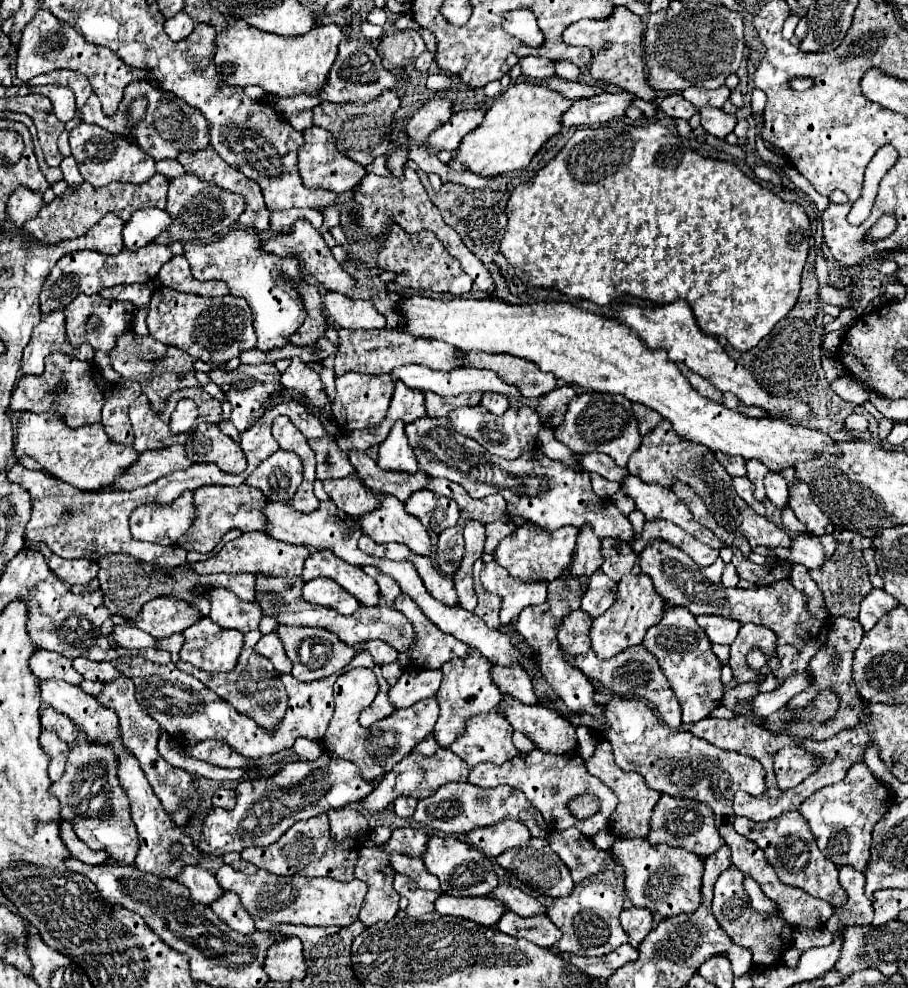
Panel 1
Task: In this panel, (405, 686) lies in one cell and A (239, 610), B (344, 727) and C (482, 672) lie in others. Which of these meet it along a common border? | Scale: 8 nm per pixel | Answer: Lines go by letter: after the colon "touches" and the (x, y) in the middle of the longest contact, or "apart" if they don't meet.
A: apart
B: touches (415, 702)
C: touches (440, 682)

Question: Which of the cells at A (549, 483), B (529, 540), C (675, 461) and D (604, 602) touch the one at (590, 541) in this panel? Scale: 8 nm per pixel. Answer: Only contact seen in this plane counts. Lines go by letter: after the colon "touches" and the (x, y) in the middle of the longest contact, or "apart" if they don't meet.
A: touches (592, 529)
B: touches (576, 541)
C: apart
D: touches (590, 577)

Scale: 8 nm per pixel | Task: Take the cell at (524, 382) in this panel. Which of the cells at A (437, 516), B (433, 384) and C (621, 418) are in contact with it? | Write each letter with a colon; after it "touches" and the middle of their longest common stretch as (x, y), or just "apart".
A: apart
B: touches (500, 378)
C: apart

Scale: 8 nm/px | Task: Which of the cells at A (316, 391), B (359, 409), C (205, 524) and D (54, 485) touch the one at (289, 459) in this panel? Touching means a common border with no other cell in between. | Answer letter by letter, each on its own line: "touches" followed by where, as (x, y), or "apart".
A: apart
B: apart
C: touches (259, 491)
D: touches (260, 463)

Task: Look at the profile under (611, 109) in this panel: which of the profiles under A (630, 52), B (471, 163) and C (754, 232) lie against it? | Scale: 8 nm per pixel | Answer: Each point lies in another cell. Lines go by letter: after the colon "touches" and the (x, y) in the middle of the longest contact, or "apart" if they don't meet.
A: touches (630, 93)
B: touches (565, 112)
C: touches (597, 125)

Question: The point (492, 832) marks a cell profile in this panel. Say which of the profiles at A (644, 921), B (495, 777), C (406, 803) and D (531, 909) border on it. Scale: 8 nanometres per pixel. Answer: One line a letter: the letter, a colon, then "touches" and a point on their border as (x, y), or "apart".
A: apart
B: apart
C: apart
D: apart

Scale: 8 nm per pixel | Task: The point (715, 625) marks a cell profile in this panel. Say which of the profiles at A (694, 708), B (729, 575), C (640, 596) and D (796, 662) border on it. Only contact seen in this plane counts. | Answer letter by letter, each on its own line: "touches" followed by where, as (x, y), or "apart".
A: touches (702, 630)
B: apart
C: apart
D: touches (720, 615)

